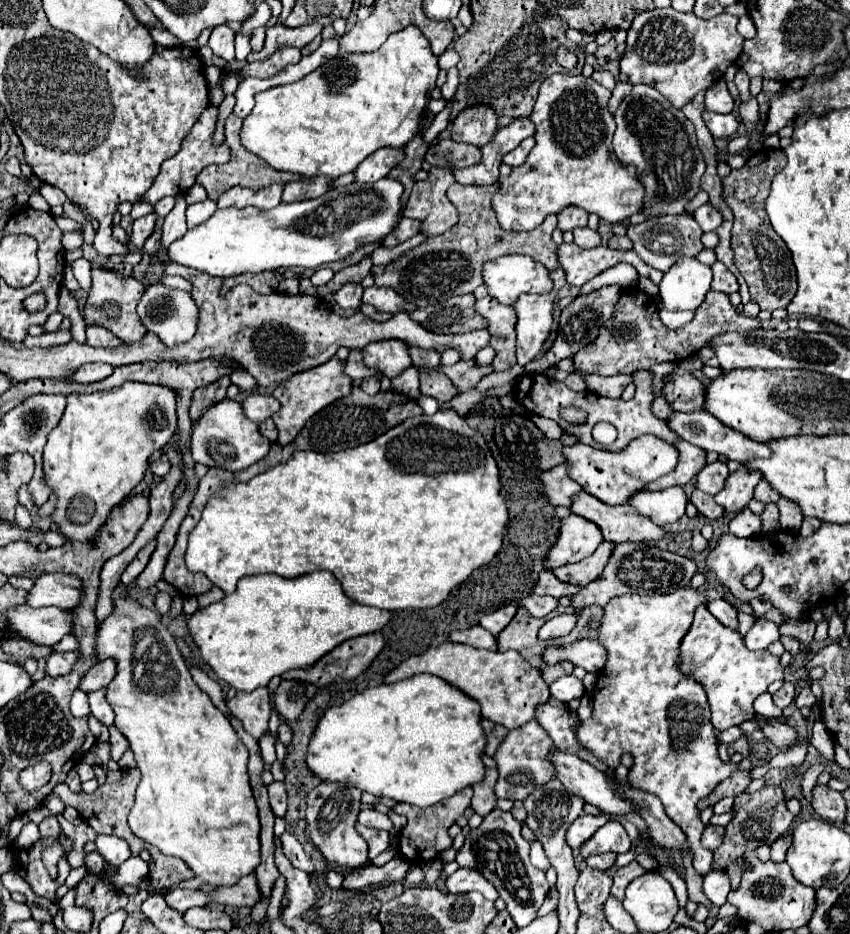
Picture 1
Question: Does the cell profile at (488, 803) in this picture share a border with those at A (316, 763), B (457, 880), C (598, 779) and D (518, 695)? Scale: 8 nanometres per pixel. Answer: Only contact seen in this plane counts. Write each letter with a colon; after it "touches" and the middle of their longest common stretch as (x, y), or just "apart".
A: touches (481, 779)
B: apart
C: apart
D: apart

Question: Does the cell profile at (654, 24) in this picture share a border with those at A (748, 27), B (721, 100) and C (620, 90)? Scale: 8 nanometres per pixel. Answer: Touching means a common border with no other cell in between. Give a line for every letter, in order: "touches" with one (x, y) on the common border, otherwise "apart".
A: touches (738, 30)
B: touches (713, 83)
C: touches (625, 81)

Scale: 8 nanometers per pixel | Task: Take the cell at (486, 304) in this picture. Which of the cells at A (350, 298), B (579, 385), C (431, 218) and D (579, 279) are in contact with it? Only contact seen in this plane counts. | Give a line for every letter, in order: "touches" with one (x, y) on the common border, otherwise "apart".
A: apart
B: apart
C: apart
D: apart

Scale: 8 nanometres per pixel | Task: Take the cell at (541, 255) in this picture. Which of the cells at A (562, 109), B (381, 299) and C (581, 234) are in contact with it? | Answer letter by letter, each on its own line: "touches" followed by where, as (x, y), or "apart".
A: touches (508, 230)
B: touches (398, 293)
C: apart

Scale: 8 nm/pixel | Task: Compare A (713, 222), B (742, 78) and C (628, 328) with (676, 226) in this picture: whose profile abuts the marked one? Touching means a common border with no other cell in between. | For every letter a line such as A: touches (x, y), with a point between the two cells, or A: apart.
A: touches (697, 223)
B: apart
C: apart

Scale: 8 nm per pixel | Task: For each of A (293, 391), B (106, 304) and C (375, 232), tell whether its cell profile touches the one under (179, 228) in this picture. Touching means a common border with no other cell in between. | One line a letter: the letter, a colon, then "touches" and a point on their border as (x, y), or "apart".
A: apart
B: apart
C: touches (178, 238)

